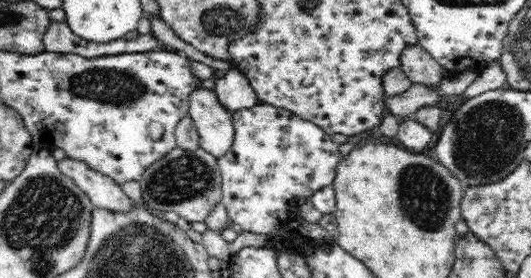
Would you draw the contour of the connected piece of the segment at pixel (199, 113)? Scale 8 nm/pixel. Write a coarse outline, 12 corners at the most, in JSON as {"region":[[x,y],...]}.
{"region":[[198,87],[189,114],[200,148],[216,159],[232,147],[234,113]]}

